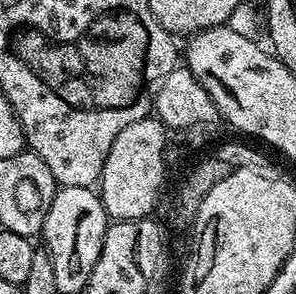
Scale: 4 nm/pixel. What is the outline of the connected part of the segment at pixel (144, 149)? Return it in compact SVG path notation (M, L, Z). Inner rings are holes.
M156 116L136 120L136 124L128 124L128 128L124 128L120 136L116 136L104 160L100 179L100 197L111 219L127 222L155 213L154 205L158 202L158 189L162 186L162 173L166 170L167 154L168 128Z

